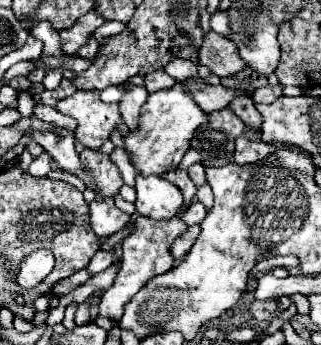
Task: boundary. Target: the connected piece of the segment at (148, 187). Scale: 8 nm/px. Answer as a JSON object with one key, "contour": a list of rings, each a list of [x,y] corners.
{"contour":[[[137,174],[137,200],[135,208],[141,216],[149,216],[153,220],[165,220],[177,214],[183,204],[183,196],[179,188],[167,182],[163,176]]]}

